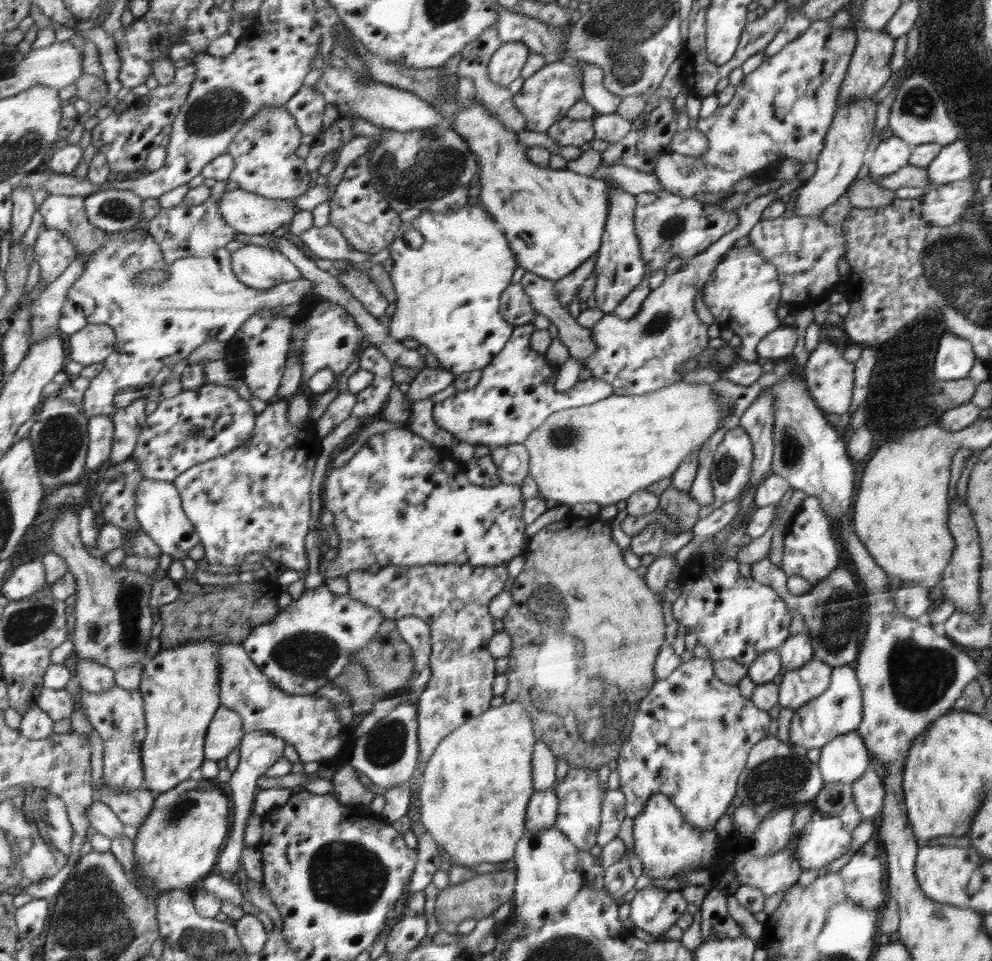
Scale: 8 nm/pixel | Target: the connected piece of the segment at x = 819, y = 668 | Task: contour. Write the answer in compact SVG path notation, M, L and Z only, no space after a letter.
M813 658L804 666L787 671L777 682L778 704L783 708L798 709L811 700L818 699L831 684L830 672L832 672L831 665Z

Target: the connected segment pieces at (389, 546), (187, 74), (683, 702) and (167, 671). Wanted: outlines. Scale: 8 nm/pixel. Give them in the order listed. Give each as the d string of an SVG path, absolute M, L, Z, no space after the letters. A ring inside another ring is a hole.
M394 428L389 431L380 432L370 436L364 446L356 453L344 466L340 468L329 467L325 476L325 486L322 486L322 510L328 510L334 515L334 534L338 536L338 553L334 556L334 559L326 561L320 560L319 572L322 574L322 578L325 581L329 579L346 579L350 572L356 570L370 569L370 566L376 562L381 568L386 566L392 566L397 572L400 568L412 568L412 566L424 566L428 564L470 564L471 566L494 566L502 565L502 562L508 562L516 556L522 554L524 550L524 544L526 544L526 534L524 534L524 524L522 522L522 494L520 494L520 487L516 487L510 484L498 484L493 488L483 488L482 486L475 486L464 478L464 472L462 474L456 474L454 476L454 466L460 466L452 460L444 460L442 462L442 468L440 468L440 456L442 452L432 446L431 441L421 437L420 435L413 433L408 428Z
M194 62L178 68L176 80L168 86L161 84L150 90L147 95L138 97L127 111L109 116L98 123L92 132L92 144L97 153L104 153L113 172L136 172L147 166L152 150L158 148L174 132L174 123L178 121L181 109L188 101L188 96L198 80L198 65Z
M694 657L676 667L670 676L655 680L650 692L640 701L628 739L620 747L616 762L620 776L619 788L626 799L626 816L633 819L652 795L662 793L671 797L688 824L700 830L713 830L736 796L736 788L739 788L736 780L739 780L738 776L746 766L750 749L762 740L762 734L769 734L768 724L770 716L766 710L756 708L750 698L742 698L738 687L732 688L720 680L715 675L714 661L708 657Z
M206 640L172 649L160 648L145 665L141 686L147 708L148 738L144 743L146 788L164 794L199 775L207 762L206 744L216 713L223 706L218 647Z

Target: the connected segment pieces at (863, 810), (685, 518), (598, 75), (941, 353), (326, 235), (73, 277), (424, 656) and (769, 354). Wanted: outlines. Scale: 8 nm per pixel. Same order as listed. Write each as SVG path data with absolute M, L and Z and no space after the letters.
M870 766L866 774L851 783L852 801L856 803L856 811L860 813L864 822L878 819L880 810L884 806L886 789L882 784L882 777L874 766Z
M672 485L659 497L659 508L675 522L679 522L680 532L693 531L693 527L699 522L700 504L692 500L688 492L679 492Z
M580 60L577 62L580 67L584 67L584 100L602 115L616 113L623 98L604 87L603 69L598 68L596 64L588 64Z
M946 333L935 356L934 374L940 381L966 378L974 364L971 341L956 334Z
M330 223L322 227L312 225L299 237L318 259L330 259L332 261L344 259L351 264L370 260L370 255L367 253L352 251L344 234Z
M83 254L68 267L56 282L42 291L42 295L34 301L34 319L32 319L32 344L38 344L46 338L60 334L63 310L70 294L70 288L76 280L86 272L89 256Z
M408 615L396 622L398 631L414 652L416 677L424 668L428 668L431 655L431 629L422 617Z
M784 324L784 327L777 328L760 340L756 353L760 358L783 359L792 354L796 342L798 342L796 327Z

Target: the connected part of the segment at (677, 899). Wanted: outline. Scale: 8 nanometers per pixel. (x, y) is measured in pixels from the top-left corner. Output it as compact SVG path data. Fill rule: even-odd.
M648 886L639 890L630 902L629 917L635 928L663 941L661 936L665 936L667 930L682 918L687 904L681 890L668 891Z

